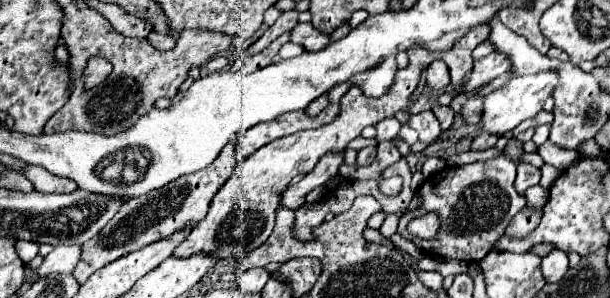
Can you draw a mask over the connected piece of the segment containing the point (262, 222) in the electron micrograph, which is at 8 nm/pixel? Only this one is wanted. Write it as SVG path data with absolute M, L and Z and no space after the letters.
M479 26L473 28L465 40L459 40L459 44L455 44L455 48L451 52L427 52L423 48L411 48L409 54L409 66L407 68L397 68L395 72L395 80L389 88L387 94L383 94L381 98L371 98L367 96L357 84L349 88L349 92L341 98L341 106L339 106L339 114L335 116L335 120L331 124L323 124L321 128L315 130L303 130L303 132L295 132L291 136L283 136L275 142L269 142L267 146L259 148L257 152L253 152L249 158L241 160L229 180L219 188L219 192L215 194L215 198L211 200L209 212L207 216L193 228L193 232L175 248L175 256L189 256L191 252L213 252L219 258L229 258L229 256L237 256L243 258L247 256L251 250L255 250L259 244L263 244L271 230L275 228L275 212L279 208L279 194L287 188L287 184L301 174L309 174L313 170L313 166L317 164L319 156L323 156L323 152L329 152L331 148L347 148L347 144L351 140L355 140L357 136L361 136L361 130L369 124L377 124L385 118L395 116L399 110L403 110L407 106L409 94L417 88L419 78L423 74L423 70L435 60L443 60L449 66L449 74L453 80L453 88L459 92L463 90L463 84L467 80L467 76L471 74L473 68L473 56L471 52L475 50L477 44L485 42L489 38L491 28L489 26Z

